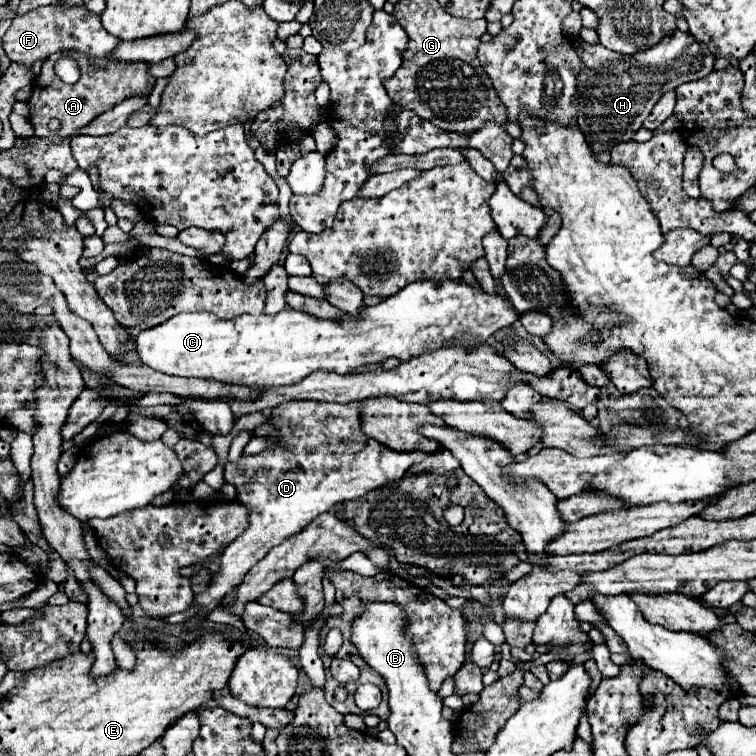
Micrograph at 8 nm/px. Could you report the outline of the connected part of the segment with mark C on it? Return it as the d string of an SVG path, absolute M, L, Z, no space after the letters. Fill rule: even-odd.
M416 281L382 303L366 307L364 317L358 319L348 317L348 321L324 321L294 309L286 309L278 315L240 315L234 319L218 319L212 313L194 311L180 313L156 327L140 331L134 341L142 363L166 375L204 377L248 387L276 387L300 383L314 371L334 371L344 375L360 365L380 363L388 357L406 361L416 353L428 353L432 349L444 347L444 341L460 341L460 337L480 337L480 341L486 341L494 331L512 325L518 317L520 315L506 299L500 295L488 295L482 289L472 289L464 281L442 285L432 281Z

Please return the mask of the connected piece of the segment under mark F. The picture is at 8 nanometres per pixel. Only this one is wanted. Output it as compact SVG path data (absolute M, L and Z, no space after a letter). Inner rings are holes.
M66 5L36 7L24 15L14 17L2 41L4 41L4 51L10 57L10 61L26 65L26 67L32 67L36 61L46 59L52 53L62 53L62 51L78 51L96 61L104 61L104 59L116 61L112 53L116 51L120 43L116 37L106 33L106 29L102 27L100 15L88 11L84 5L82 7L66 7Z

